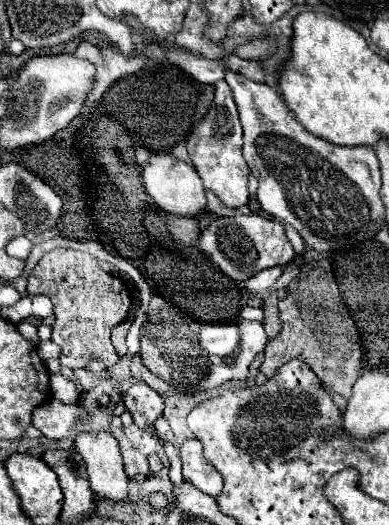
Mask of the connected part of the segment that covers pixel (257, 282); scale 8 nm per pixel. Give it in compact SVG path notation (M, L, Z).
M264 269L264 273L256 273L254 277L250 277L246 281L246 285L248 285L250 291L270 289L276 283L276 279L280 277L280 273L282 273L282 269Z

